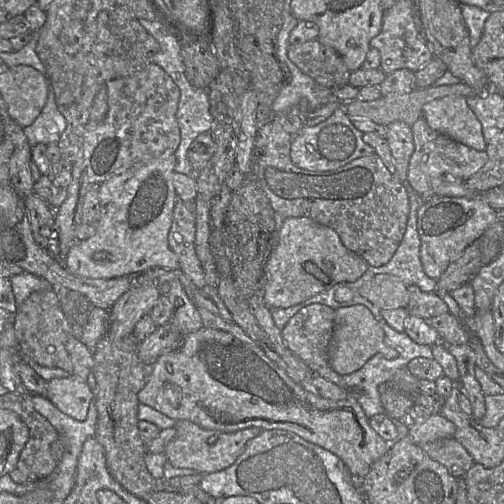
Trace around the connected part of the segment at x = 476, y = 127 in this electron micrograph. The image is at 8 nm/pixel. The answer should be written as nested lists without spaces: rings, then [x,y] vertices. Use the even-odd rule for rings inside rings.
[[[458,95],[435,99],[423,106],[422,116],[428,125],[464,145],[486,151],[482,125],[469,107],[466,97]]]

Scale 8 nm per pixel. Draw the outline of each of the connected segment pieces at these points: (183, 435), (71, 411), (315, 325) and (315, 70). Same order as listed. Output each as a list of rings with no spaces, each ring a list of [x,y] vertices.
[[[177,421],[175,437],[168,443],[164,454],[174,468],[194,469],[198,474],[209,474],[230,467],[243,453],[247,442],[263,430],[250,427],[236,432],[220,432],[205,429],[190,421]]]
[[[69,374],[67,377],[48,381],[45,397],[67,416],[84,421],[94,400],[94,391],[87,381]]]
[[[311,304],[300,309],[282,329],[286,347],[313,372],[329,365],[328,350],[334,317],[334,309],[323,304]]]
[[[318,39],[288,47],[288,58],[316,83],[333,88],[349,82],[350,71],[333,48]]]

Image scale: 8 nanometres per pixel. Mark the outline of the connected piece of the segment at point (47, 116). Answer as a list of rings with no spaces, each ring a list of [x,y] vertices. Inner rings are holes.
[[[50,88],[40,115],[31,125],[23,128],[30,146],[33,147],[38,143],[58,144],[66,125],[66,119],[58,110],[55,95]]]

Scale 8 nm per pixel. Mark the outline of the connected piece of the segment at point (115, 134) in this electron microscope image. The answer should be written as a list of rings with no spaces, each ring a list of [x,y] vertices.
[[[150,63],[135,75],[108,81],[106,87],[107,115],[102,122],[90,125],[85,132],[80,158],[72,165],[67,198],[55,212],[59,261],[64,262],[69,250],[77,242],[76,231],[81,222],[84,198],[93,184],[103,183],[163,153],[175,153],[181,142],[177,122],[180,89],[161,67]]]

